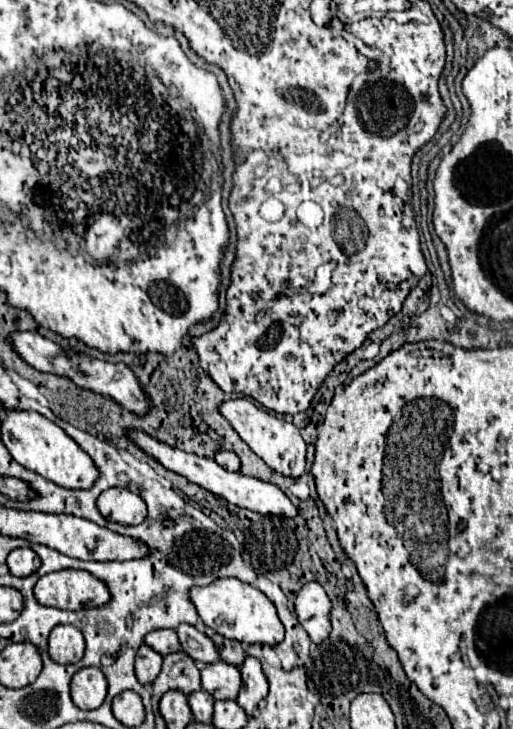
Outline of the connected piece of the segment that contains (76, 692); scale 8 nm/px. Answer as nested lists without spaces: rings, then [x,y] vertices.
[[[82,667],[72,675],[70,697],[80,709],[96,709],[106,697],[106,677],[98,667]]]

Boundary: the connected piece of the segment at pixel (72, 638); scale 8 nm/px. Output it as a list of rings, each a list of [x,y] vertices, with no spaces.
[[[56,625],[48,637],[48,655],[56,663],[78,663],[84,655],[84,635],[74,625]]]

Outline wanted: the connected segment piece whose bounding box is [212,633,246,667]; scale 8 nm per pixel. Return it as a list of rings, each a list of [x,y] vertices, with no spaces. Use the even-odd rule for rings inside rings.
[[[212,635],[212,641],[214,645],[218,647],[218,653],[220,653],[220,659],[234,665],[234,667],[240,667],[246,659],[246,651],[244,647],[238,643],[238,641],[232,641],[232,639],[226,639],[222,635]]]

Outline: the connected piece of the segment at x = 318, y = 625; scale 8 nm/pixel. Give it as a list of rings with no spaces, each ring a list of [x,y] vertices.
[[[306,583],[294,601],[294,611],[300,627],[306,631],[312,643],[322,643],[330,635],[330,599],[320,583]]]

